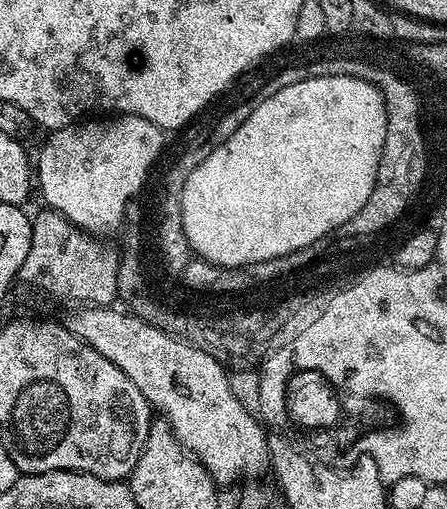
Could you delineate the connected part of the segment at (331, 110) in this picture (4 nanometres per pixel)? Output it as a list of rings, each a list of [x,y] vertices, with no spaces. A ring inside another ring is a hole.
[[[328,75],[319,78],[300,80],[280,92],[276,96],[262,98],[255,105],[252,116],[228,136],[228,140],[217,143],[207,153],[196,169],[188,176],[182,189],[182,227],[184,236],[195,254],[213,265],[226,267],[246,267],[260,264],[261,261],[272,260],[276,257],[288,256],[306,245],[319,241],[321,238],[337,230],[348,220],[356,216],[363,208],[372,188],[376,184],[377,165],[380,164],[381,150],[384,148],[386,132],[386,100],[371,82],[354,78],[352,75]]]

